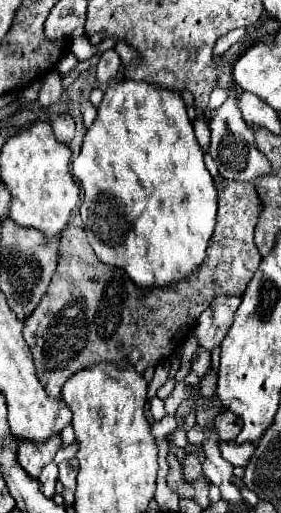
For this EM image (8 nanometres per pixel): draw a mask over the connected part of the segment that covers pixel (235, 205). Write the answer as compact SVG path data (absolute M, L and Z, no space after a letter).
M219 177L219 181L215 181L215 187L219 193L217 227L213 239L209 241L205 263L201 263L201 267L193 271L189 279L181 279L177 287L153 287L153 291L145 291L145 287L133 287L125 271L121 271L119 267L109 267L93 255L93 249L81 227L69 225L63 229L59 245L59 265L49 283L49 291L25 321L25 341L33 353L37 379L51 397L61 395L61 387L67 377L81 371L83 367L91 367L101 361L129 361L139 373L143 373L147 365L171 357L185 343L195 321L217 295L243 295L247 283L261 263L261 255L253 243L253 231L261 213L261 199L255 187L249 183L227 181L225 177Z

